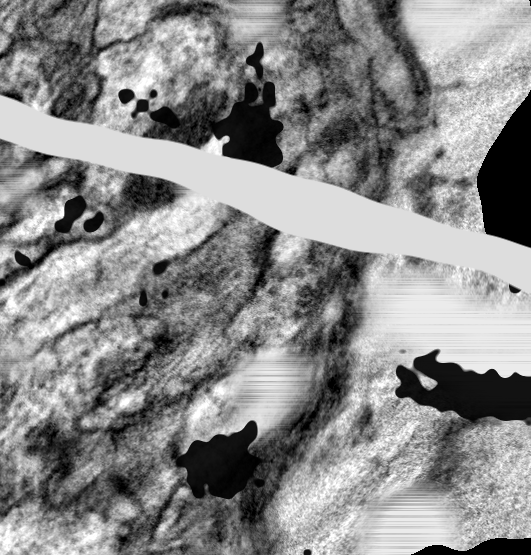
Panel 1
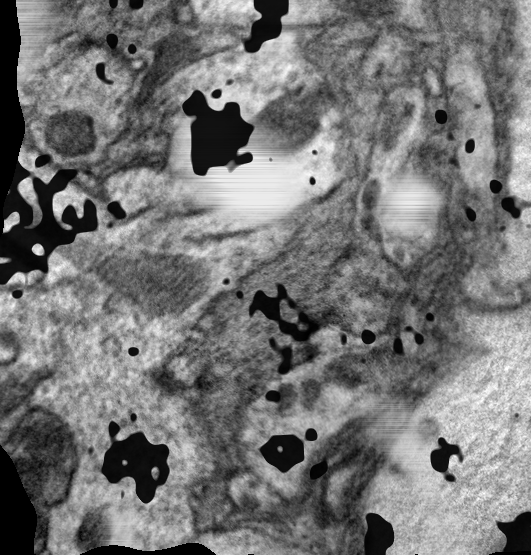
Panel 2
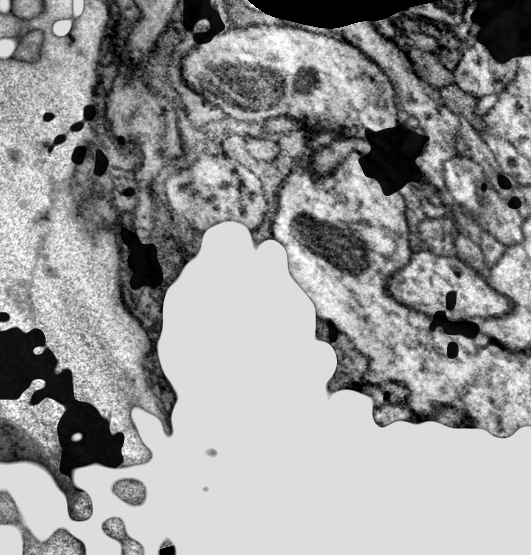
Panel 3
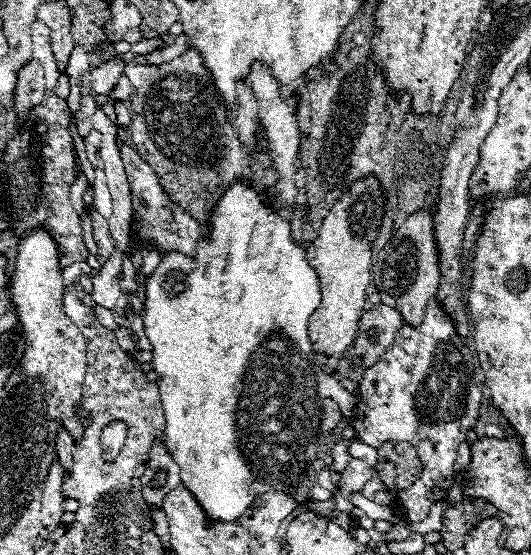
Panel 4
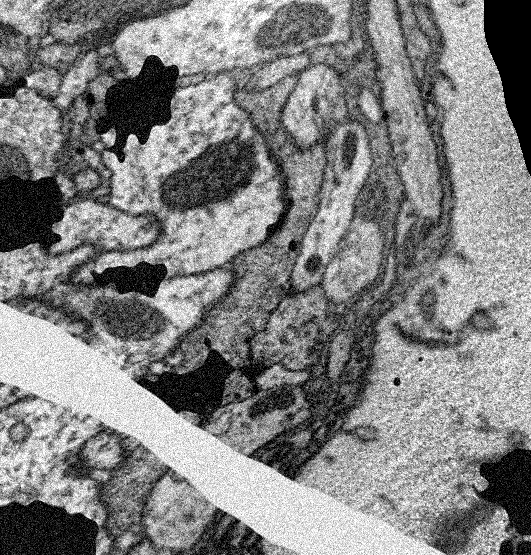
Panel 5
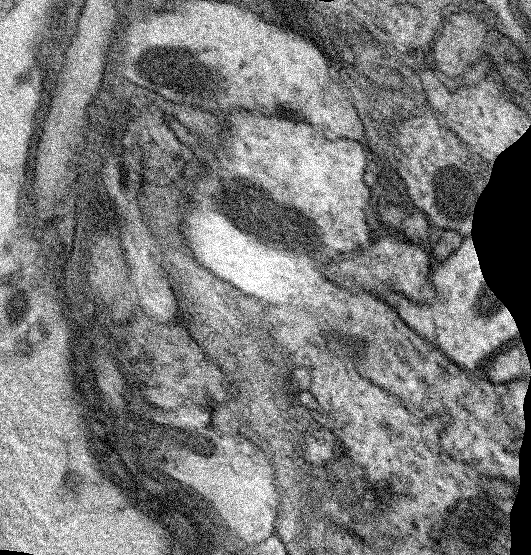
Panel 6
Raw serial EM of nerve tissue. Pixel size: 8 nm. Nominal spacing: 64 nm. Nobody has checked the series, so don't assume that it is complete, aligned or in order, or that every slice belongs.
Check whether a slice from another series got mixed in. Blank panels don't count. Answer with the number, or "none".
4

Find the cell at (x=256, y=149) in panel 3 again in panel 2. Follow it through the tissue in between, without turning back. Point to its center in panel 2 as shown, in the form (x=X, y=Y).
(x=342, y=32)

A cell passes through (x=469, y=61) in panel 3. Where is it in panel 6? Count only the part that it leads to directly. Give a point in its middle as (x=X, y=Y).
(x=460, y=44)

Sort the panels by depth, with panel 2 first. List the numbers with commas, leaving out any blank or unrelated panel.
2, 5, 6, 1, 3

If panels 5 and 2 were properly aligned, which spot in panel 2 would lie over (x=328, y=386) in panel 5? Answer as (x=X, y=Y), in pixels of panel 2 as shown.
(x=398, y=364)

